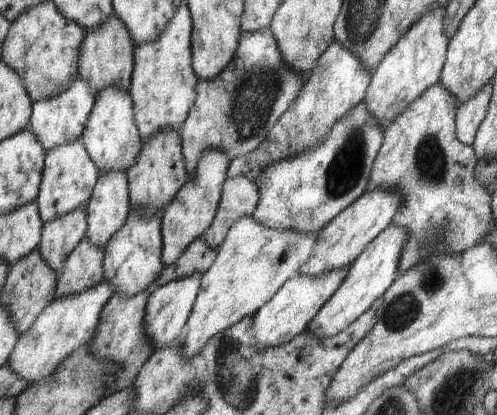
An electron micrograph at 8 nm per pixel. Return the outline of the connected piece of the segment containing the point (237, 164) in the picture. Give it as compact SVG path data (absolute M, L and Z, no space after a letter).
M336 42L332 43L328 51L318 59L317 66L314 67L312 75L305 82L291 109L286 111L270 131L267 141L250 155L232 161L228 167L227 179L246 175L248 179L257 182L263 171L272 167L274 163L302 157L310 149L316 149L336 121L340 121L348 111L365 101L372 75L373 72L364 65L364 61L356 53L348 51L348 48Z

